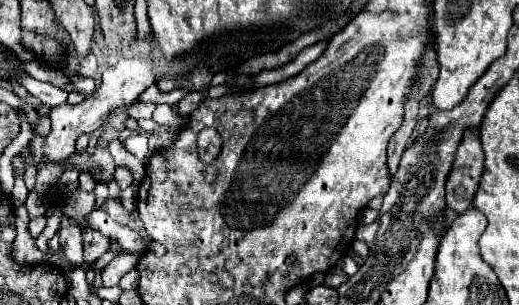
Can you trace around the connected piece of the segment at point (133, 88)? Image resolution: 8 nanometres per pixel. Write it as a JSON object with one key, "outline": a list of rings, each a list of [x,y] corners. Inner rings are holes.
{"outline":[[[120,58],[116,62],[116,66],[108,68],[102,74],[100,86],[96,88],[92,98],[88,96],[84,102],[80,102],[76,106],[60,104],[56,108],[52,108],[50,110],[50,120],[52,120],[50,134],[48,136],[34,136],[30,146],[28,146],[36,170],[40,170],[44,164],[58,164],[58,162],[70,158],[74,154],[76,140],[82,134],[90,134],[90,132],[98,130],[102,126],[102,122],[108,118],[110,110],[134,104],[138,94],[142,94],[152,84],[156,84],[156,72],[154,72],[152,66],[144,66],[144,60],[130,60],[130,62],[126,62],[126,58]]]}

